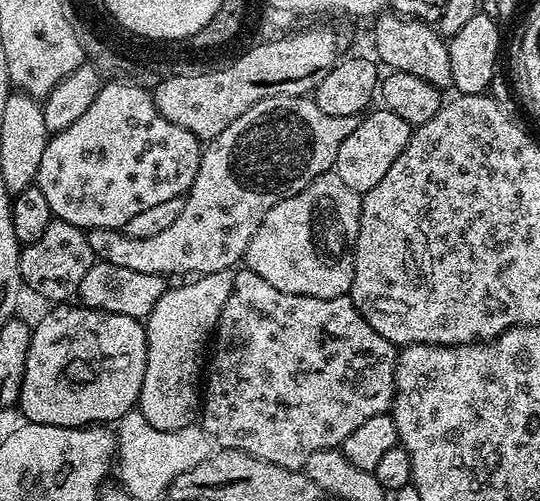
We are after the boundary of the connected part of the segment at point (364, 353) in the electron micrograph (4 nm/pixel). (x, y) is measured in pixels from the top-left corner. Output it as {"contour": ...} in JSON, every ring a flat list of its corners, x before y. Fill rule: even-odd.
{"contour":[[240,269,232,276,232,288,230,289,230,297,226,297,226,301,222,305,222,313,216,322,216,330,214,332,214,343,216,339,216,348,212,351,212,364,206,367,206,382,202,387,202,426,204,432,208,434,209,440,213,444,220,447,229,447,230,449,238,449,250,453,254,457,258,457,262,461,270,461,274,465,282,465,291,471,303,469,306,461,310,461,310,453,318,453,327,447,339,448,345,441,346,437,358,429,358,425,362,425,362,421,370,421,370,417,385,414,392,406,392,397,396,389,394,381,394,369,396,368,396,357,398,354,395,346,389,345,385,339,379,335,374,329,370,329,370,325,366,321,366,317,362,317,362,313,358,313,356,304,352,302,348,295,339,295,338,297,306,297,305,295,295,295,294,293,282,293,282,289,274,289,274,285,270,285,270,281,262,281,262,277,258,277,258,273,247,269]]}

